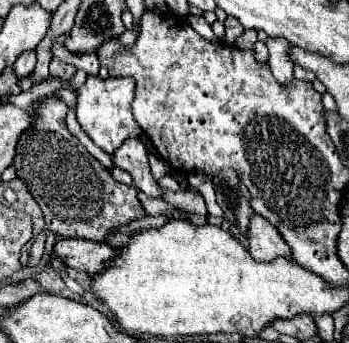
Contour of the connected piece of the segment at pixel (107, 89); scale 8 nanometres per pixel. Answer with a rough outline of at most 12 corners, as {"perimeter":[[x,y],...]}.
{"perimeter":[[87,76],[77,120],[113,154],[139,136],[133,78]]}

